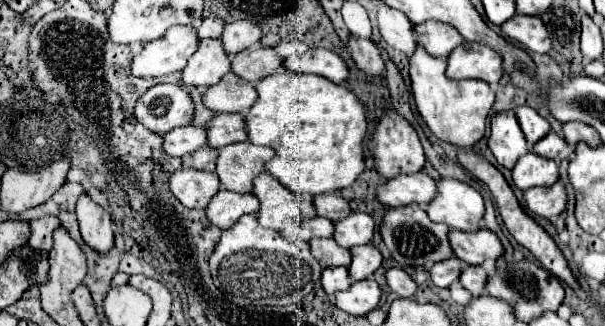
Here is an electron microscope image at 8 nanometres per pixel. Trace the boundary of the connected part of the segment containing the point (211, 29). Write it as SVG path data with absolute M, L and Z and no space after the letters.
M209 16L209 18L203 18L201 26L197 28L197 36L199 38L219 38L221 32L223 32L223 20L219 16Z

